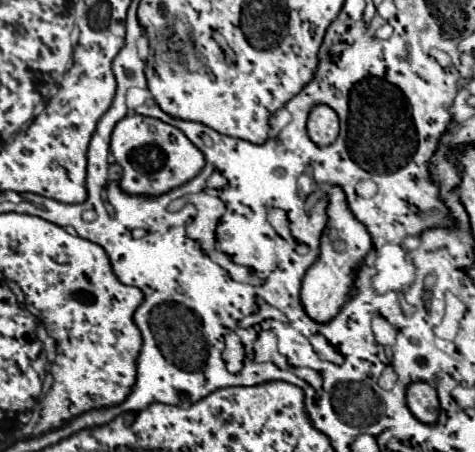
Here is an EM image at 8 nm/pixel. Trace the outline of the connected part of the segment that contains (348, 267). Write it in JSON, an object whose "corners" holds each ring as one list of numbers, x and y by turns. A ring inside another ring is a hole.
{"corners":[[329,186,327,198,329,198,327,202,329,220,321,236,321,252,315,264,307,270,303,278,303,288,301,288,301,302,305,306,305,312,317,322,329,322,333,316,337,316,339,308,345,304,345,300,351,294,355,268,361,264,361,260,373,246,367,228,361,222,357,222,357,218,349,210,347,198,341,186],[337,244,341,244,343,248,337,250]]}

